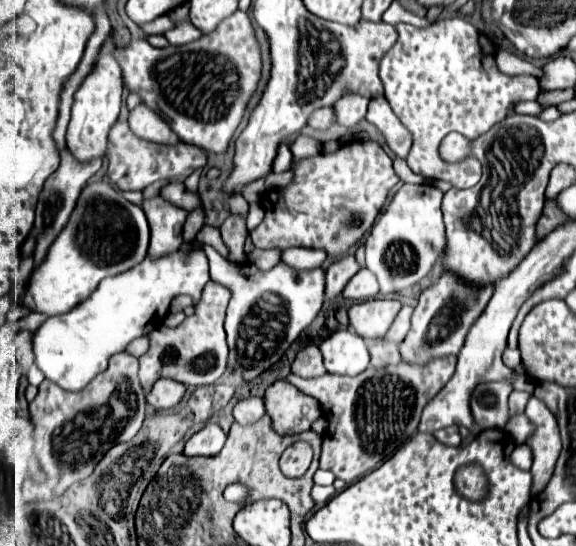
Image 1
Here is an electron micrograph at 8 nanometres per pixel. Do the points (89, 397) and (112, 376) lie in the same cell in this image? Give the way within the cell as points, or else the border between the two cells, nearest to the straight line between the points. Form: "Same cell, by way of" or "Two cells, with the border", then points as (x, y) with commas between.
Same cell, by way of (103, 386)

